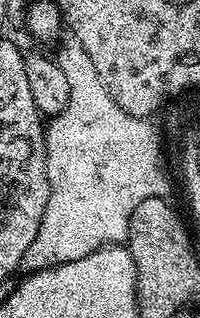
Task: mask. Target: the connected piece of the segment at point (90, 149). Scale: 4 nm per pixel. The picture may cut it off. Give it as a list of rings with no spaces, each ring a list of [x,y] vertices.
[[[64,35],[57,46],[59,69],[65,78],[69,78],[69,102],[61,114],[50,117],[45,124],[46,174],[50,196],[38,236],[33,240],[33,246],[25,250],[19,263],[17,270],[23,276],[79,261],[99,248],[126,243],[133,211],[146,198],[166,197],[169,190],[169,176],[162,160],[165,148],[160,133],[155,133],[151,125],[152,121],[129,114],[117,106],[111,91],[103,85],[101,74],[97,74],[97,66],[93,66],[89,54],[85,54],[81,42],[77,42],[74,36]]]

